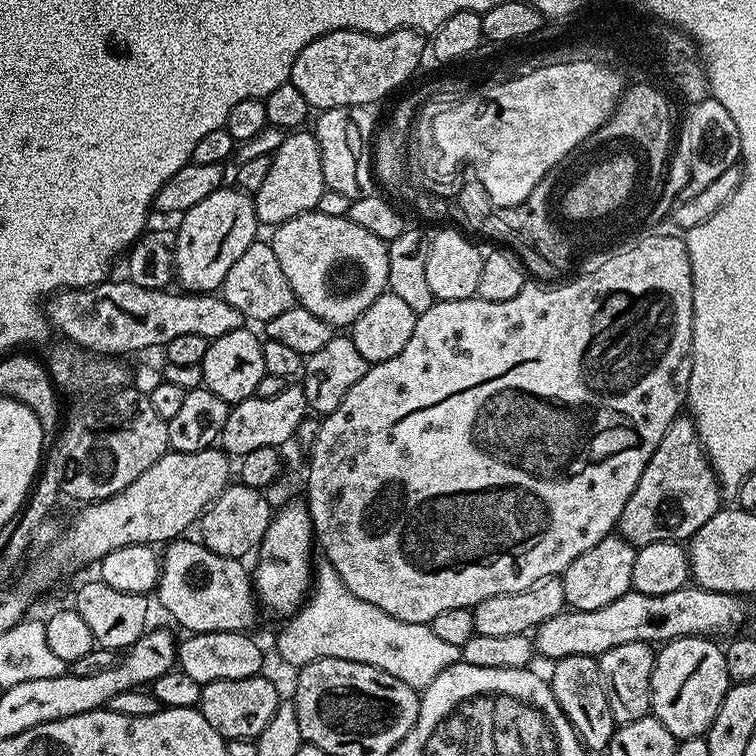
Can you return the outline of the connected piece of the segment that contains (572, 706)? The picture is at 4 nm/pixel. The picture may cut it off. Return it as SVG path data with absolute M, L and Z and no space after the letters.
M567 656L555 661L551 668L552 696L557 704L555 707L562 713L563 719L572 725L589 753L603 753L618 725L610 714L610 702L606 698L597 657Z

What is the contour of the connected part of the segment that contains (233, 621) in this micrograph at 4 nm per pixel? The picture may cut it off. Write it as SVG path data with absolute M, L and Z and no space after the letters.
M177 538L175 540L168 541L163 545L162 555L160 556L160 577L156 583L154 589L154 596L160 599L160 604L181 624L185 629L185 633L191 634L194 632L248 632L252 630L252 627L256 624L256 608L258 609L258 601L254 595L254 589L252 587L252 578L249 569L244 569L239 559L234 556L219 556L214 554L214 550L210 550L206 545L200 543L199 539L192 538Z

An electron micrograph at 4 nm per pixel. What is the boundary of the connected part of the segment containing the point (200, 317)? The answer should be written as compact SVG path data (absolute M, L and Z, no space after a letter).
M109 278L90 288L66 288L55 293L47 301L46 315L49 325L55 331L57 328L65 341L111 358L124 358L127 352L144 352L147 348L163 349L178 334L202 334L202 338L211 342L245 327L246 317L234 310L223 295L172 291L138 286L127 278Z

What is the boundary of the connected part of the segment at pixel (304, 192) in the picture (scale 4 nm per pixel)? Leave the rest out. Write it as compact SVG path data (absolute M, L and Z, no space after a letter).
M292 130L285 135L282 146L271 155L272 165L266 170L266 178L262 178L262 186L254 193L256 202L256 218L261 225L275 226L294 218L303 212L311 212L318 206L318 198L324 193L324 175L322 174L322 154L315 135L308 130Z

